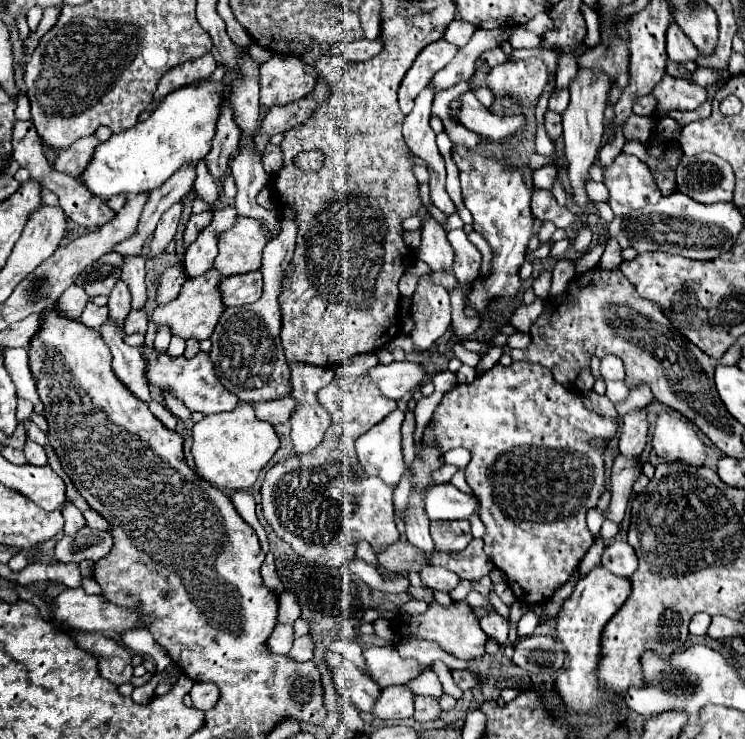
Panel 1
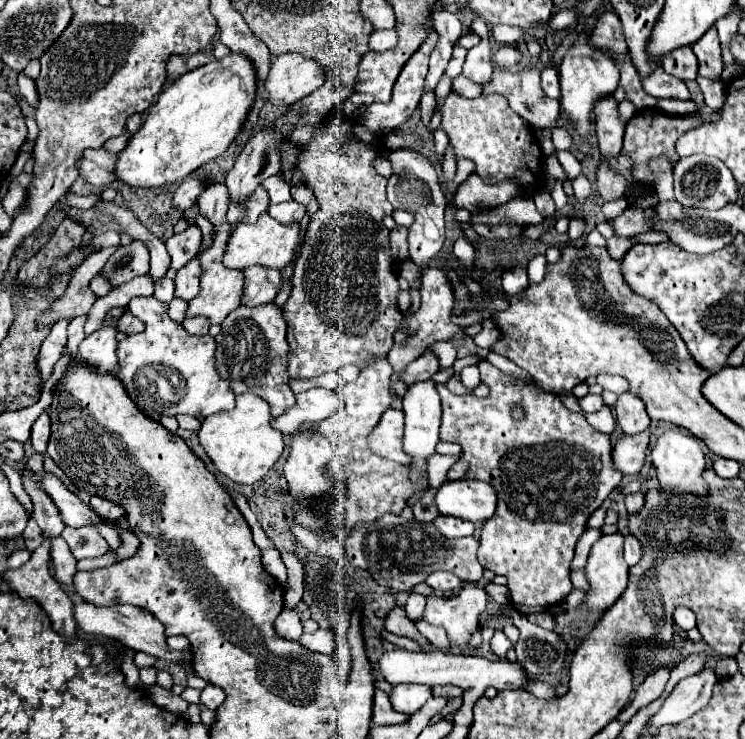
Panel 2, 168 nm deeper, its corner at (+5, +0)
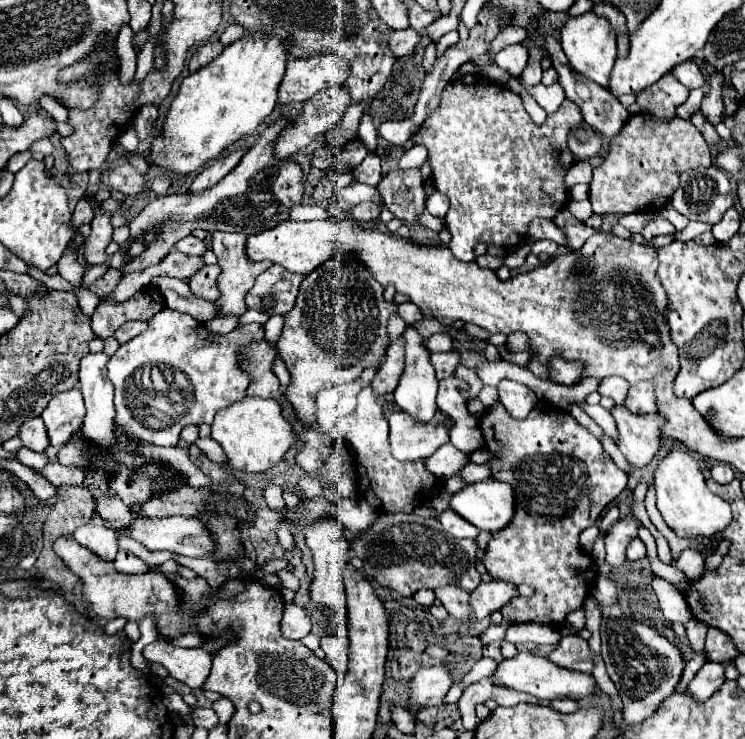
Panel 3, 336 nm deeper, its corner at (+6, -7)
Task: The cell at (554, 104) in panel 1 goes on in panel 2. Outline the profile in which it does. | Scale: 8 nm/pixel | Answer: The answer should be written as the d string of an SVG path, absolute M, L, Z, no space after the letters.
M545 67L541 71L541 87L543 87L547 97L551 97L551 99L559 99L561 97L559 77L557 77L557 71L553 67Z

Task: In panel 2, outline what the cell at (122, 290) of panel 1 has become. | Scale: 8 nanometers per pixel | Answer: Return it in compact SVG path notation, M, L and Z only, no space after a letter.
M103 325L97 333L85 337L79 345L79 361L99 373L117 373L117 327Z

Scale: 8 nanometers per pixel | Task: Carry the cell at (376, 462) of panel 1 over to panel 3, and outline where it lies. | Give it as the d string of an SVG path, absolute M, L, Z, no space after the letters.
M404 412L390 414L390 450L400 462L424 460L432 456L442 444L446 444L448 432L444 428L444 412L436 412L436 420L428 426L416 426Z

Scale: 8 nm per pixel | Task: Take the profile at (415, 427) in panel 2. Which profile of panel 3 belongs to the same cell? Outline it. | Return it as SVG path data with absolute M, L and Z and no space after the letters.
M406 328L404 338L406 338L406 368L404 368L404 378L400 378L400 386L394 390L394 400L402 412L412 416L412 420L420 424L428 424L436 416L436 410L438 410L436 406L438 380L434 376L434 370L428 358L430 352L422 346L420 336L412 328Z

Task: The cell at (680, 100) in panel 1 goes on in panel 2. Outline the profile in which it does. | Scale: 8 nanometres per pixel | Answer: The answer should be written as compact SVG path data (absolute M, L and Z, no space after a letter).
M661 65L643 79L643 89L657 99L689 99L687 85L681 79L665 73Z

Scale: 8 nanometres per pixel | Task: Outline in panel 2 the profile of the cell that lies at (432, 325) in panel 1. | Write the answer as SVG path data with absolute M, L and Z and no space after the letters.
M391 151L389 161L393 167L393 175L387 183L387 197L395 209L409 211L415 221L409 227L409 257L415 261L419 269L425 269L429 261L439 253L445 241L445 223L443 213L447 207L447 199L437 179L437 171L431 161L419 151Z

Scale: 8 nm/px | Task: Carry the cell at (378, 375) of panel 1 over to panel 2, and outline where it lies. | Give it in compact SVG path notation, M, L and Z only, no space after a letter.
M425 349L425 353L415 359L413 363L407 365L407 369L403 371L403 381L407 385L413 385L417 381L427 381L433 373L439 371L439 359L431 349Z

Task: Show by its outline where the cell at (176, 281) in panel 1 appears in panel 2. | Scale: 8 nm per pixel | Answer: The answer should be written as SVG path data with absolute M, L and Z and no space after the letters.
M195 257L191 259L183 269L177 271L175 277L175 295L189 301L199 293L199 279L203 275L203 267L201 261Z

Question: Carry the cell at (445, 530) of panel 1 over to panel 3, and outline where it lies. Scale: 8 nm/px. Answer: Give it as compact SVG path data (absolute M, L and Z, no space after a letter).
M446 508L444 514L440 514L440 524L444 526L448 534L456 538L476 538L478 536L478 530L464 518L460 518L456 512L452 512L450 508Z

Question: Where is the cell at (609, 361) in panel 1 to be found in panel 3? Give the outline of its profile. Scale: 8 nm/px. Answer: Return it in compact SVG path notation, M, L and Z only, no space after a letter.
M608 376L608 378L604 378L600 382L598 394L600 396L610 396L616 402L616 406L622 406L622 402L624 402L624 398L628 394L628 388L630 388L630 384L624 378L620 378L620 376Z

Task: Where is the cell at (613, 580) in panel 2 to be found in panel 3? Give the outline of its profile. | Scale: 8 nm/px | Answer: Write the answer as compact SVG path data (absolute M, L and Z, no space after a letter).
M628 516L624 520L618 520L606 534L606 564L612 570L618 570L624 566L626 562L626 546L630 544L630 540L636 538L636 528L638 528L638 520L634 516Z

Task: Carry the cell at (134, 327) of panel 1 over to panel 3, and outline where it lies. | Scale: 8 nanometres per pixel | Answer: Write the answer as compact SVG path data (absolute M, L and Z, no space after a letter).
M126 322L124 326L120 326L114 334L114 338L120 342L120 344L126 344L128 340L132 340L134 336L142 334L146 330L146 322Z

